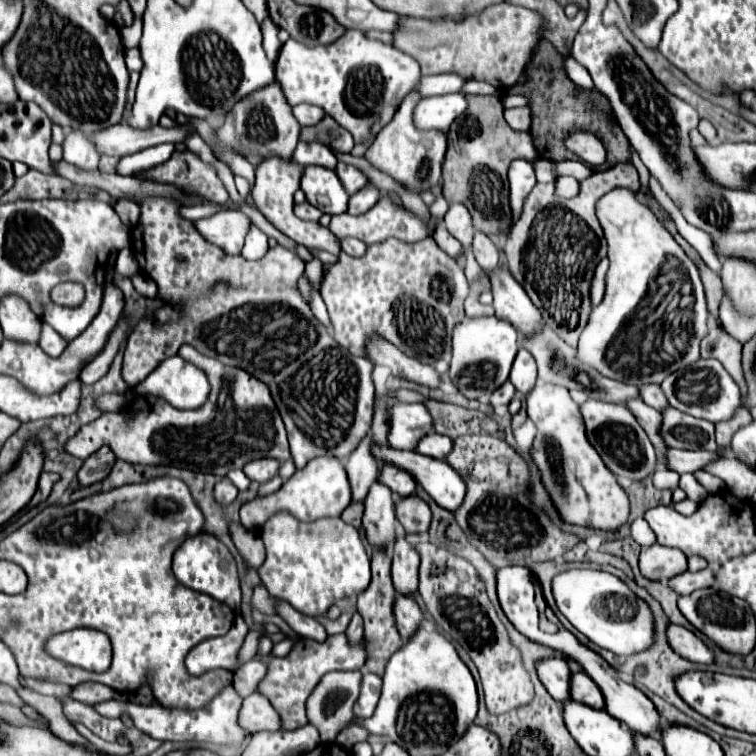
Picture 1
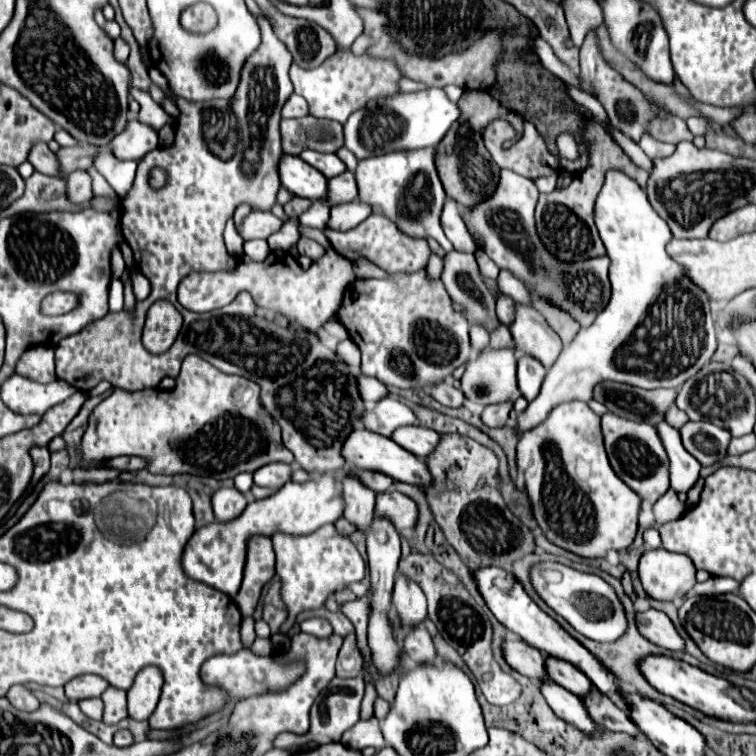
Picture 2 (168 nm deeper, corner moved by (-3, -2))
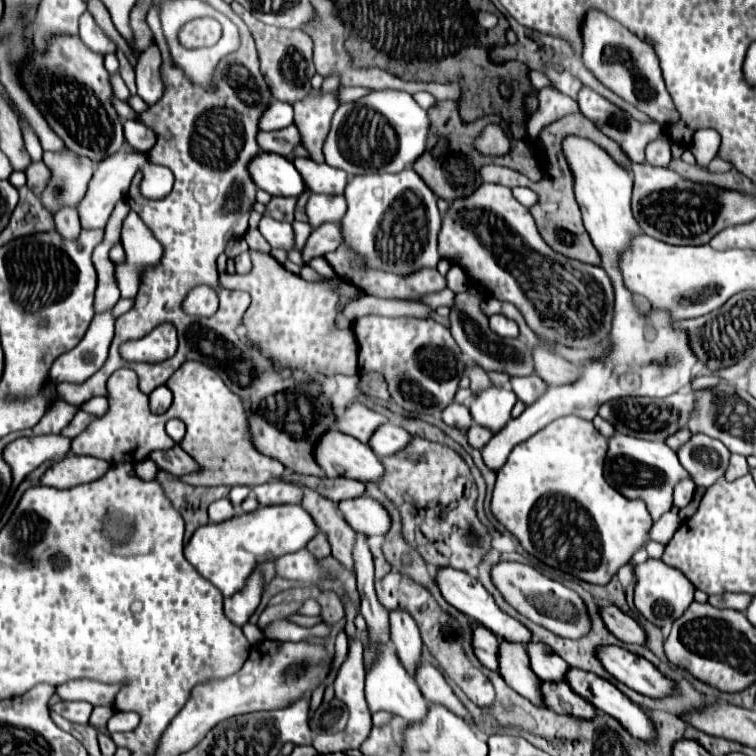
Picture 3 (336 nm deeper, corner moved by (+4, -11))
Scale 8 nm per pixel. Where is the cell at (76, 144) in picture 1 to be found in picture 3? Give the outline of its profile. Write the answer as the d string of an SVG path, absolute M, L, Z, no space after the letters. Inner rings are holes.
M61 208L55 214L55 230L65 238L65 240L75 240L81 232L79 226L79 214L75 208Z

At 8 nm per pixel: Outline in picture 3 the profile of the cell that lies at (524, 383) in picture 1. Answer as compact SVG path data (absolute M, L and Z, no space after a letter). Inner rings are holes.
M525 376L525 378L511 378L511 386L513 392L517 394L519 400L523 400L527 406L533 404L537 400L537 396L541 396L541 392L545 392L547 384L537 376Z

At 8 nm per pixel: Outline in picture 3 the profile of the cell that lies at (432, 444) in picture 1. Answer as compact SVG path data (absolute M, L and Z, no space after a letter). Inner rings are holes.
M381 424L381 428L377 428L377 432L373 434L369 448L373 448L377 456L389 456L401 450L409 440L411 440L411 434L407 430L393 424Z

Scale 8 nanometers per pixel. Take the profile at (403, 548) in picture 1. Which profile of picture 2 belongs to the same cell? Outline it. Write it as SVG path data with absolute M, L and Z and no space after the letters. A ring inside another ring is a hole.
M400 571L396 573L392 601L404 629L420 625L426 619L426 597L420 591L420 585L406 575L400 575Z

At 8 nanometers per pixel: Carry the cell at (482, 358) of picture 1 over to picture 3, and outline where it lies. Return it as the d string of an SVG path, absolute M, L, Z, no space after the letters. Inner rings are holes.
M491 386L489 390L483 390L477 396L473 396L469 410L475 424L499 432L509 422L515 402L517 398L511 390Z

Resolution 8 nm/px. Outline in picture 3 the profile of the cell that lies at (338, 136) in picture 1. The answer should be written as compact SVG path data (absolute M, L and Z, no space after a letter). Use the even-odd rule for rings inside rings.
M291 124L285 130L275 130L275 132L259 132L257 134L257 144L261 144L263 152L275 152L279 156L291 158L293 148L301 142L299 130Z

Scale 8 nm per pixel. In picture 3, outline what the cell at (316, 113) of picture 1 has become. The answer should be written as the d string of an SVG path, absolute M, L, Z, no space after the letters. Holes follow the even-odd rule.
M273 100L265 110L265 116L259 120L259 130L281 130L293 124L293 106L287 102Z

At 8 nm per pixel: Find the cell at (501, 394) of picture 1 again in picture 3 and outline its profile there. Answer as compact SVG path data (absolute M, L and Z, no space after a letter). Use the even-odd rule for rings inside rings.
M473 424L473 426L469 428L469 432L467 432L467 438L469 438L471 448L477 448L477 450L481 450L481 448L489 442L491 436L493 436L493 432L489 432L487 428L481 428L481 426L477 426L477 424Z

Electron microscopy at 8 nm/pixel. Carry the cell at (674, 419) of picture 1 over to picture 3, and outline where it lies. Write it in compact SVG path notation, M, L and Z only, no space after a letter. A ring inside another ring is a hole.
M693 434L693 438L677 452L677 456L683 468L689 470L693 482L709 488L725 474L731 452L721 440L705 434Z

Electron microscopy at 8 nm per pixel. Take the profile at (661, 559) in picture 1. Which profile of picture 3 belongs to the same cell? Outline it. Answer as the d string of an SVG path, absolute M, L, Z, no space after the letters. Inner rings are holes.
M645 560L643 564L635 566L635 574L637 574L637 584L635 584L635 608L657 628L661 628L661 632L667 636L673 622L677 618L683 616L683 612L689 608L689 604L693 602L693 584L689 584L689 580L685 578L685 574L681 574L677 568L667 566L663 560Z

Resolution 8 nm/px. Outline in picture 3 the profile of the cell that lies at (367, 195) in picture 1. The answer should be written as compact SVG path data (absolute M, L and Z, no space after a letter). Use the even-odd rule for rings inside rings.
M323 224L319 228L315 228L307 240L307 244L301 250L303 256L303 264L309 264L313 258L323 258L325 252L333 252L337 250L337 246L341 244L341 230L339 224Z

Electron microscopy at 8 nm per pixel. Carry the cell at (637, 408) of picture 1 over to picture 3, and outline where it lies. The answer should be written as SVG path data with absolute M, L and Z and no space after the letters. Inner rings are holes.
M683 480L683 482L679 482L677 486L675 486L675 506L677 508L685 508L689 502L691 502L691 498L693 498L693 490L695 490L695 484L693 484L693 480Z

